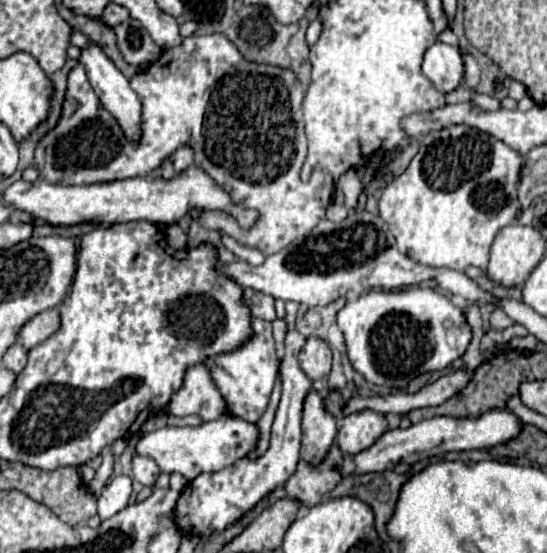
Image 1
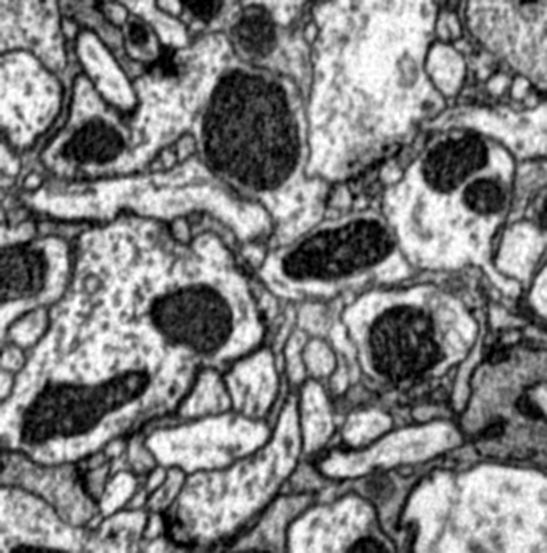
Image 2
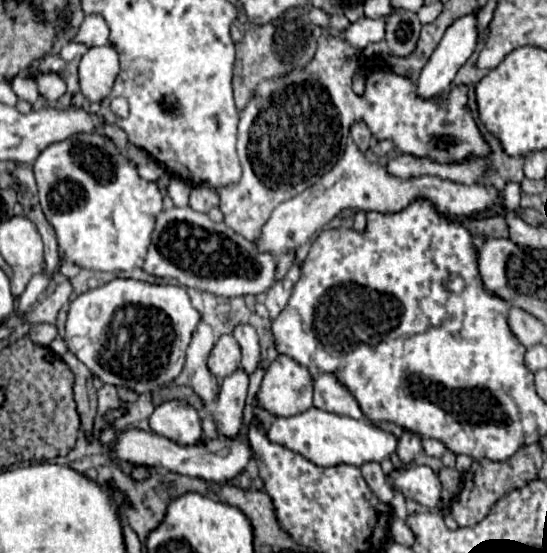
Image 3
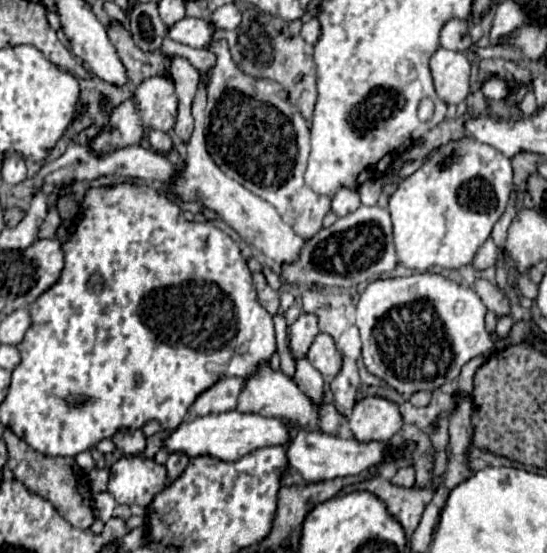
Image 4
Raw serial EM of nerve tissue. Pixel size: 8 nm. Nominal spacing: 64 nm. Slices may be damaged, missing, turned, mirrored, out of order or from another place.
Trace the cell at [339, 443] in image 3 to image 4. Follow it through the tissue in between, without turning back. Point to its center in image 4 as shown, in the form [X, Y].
[227, 436]

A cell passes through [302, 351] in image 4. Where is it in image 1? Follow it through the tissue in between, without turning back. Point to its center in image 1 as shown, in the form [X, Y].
[212, 501]

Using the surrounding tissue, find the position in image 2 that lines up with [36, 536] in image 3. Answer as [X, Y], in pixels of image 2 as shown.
[510, 536]

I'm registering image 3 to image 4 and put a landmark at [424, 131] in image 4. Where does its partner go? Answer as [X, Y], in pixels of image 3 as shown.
[122, 131]

